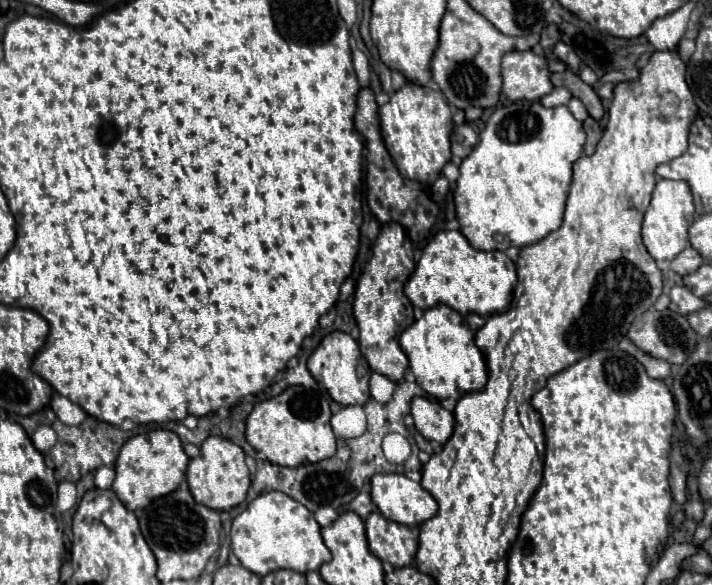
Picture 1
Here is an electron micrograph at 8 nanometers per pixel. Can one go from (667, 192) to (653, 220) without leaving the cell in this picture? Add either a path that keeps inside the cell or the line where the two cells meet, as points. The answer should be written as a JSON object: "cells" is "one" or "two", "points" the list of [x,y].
{"cells":"one","points":[[665,206]]}

